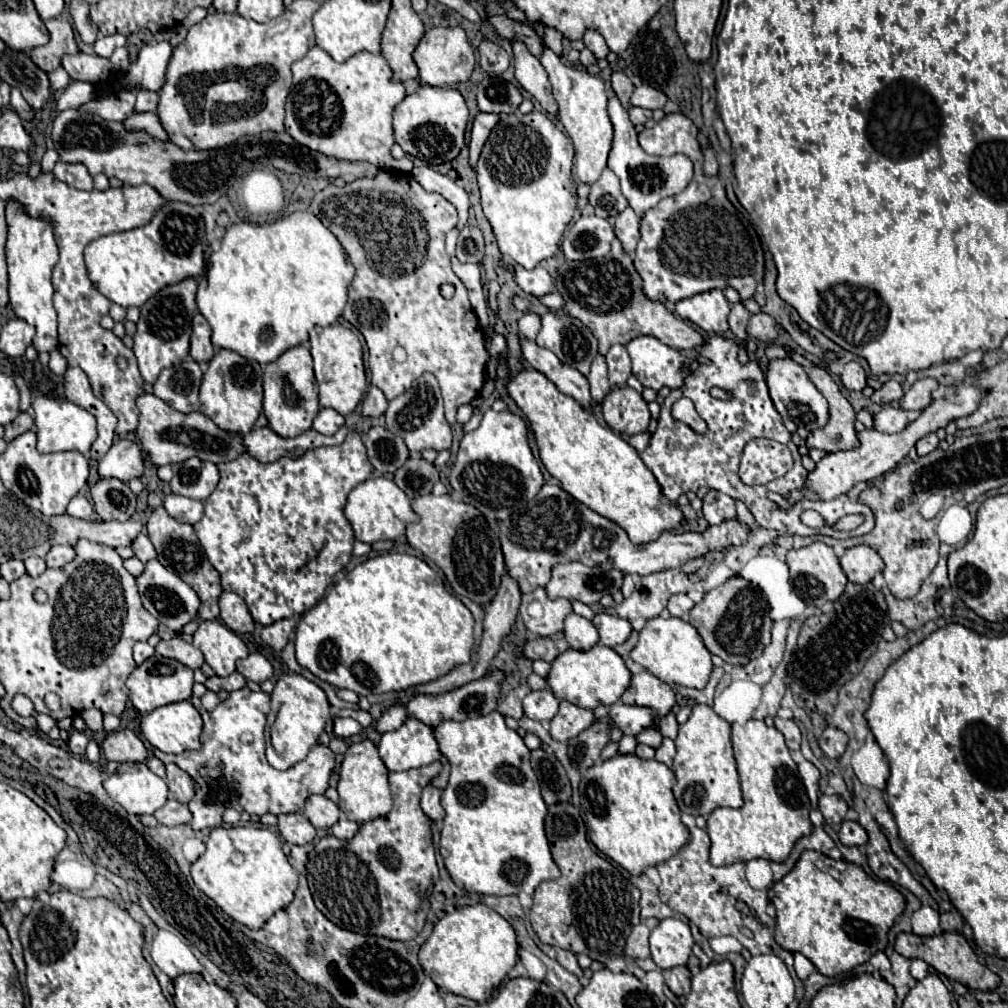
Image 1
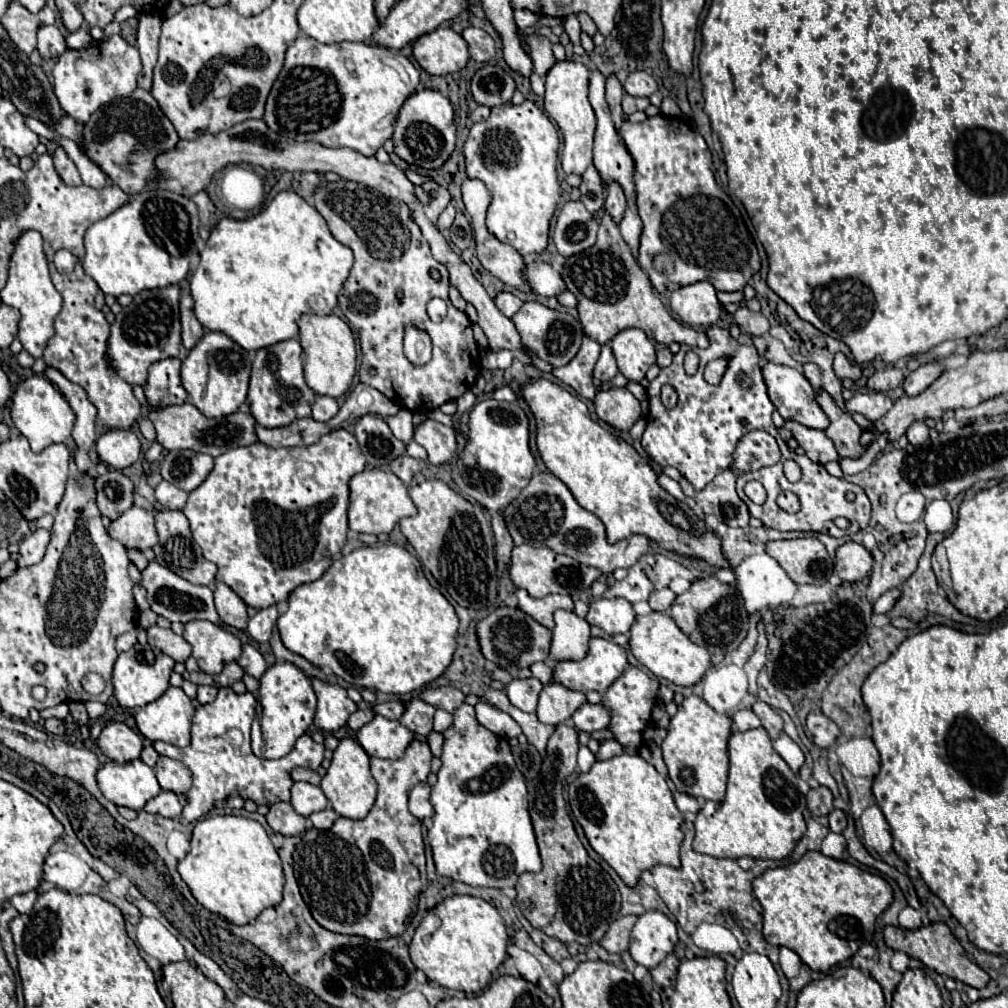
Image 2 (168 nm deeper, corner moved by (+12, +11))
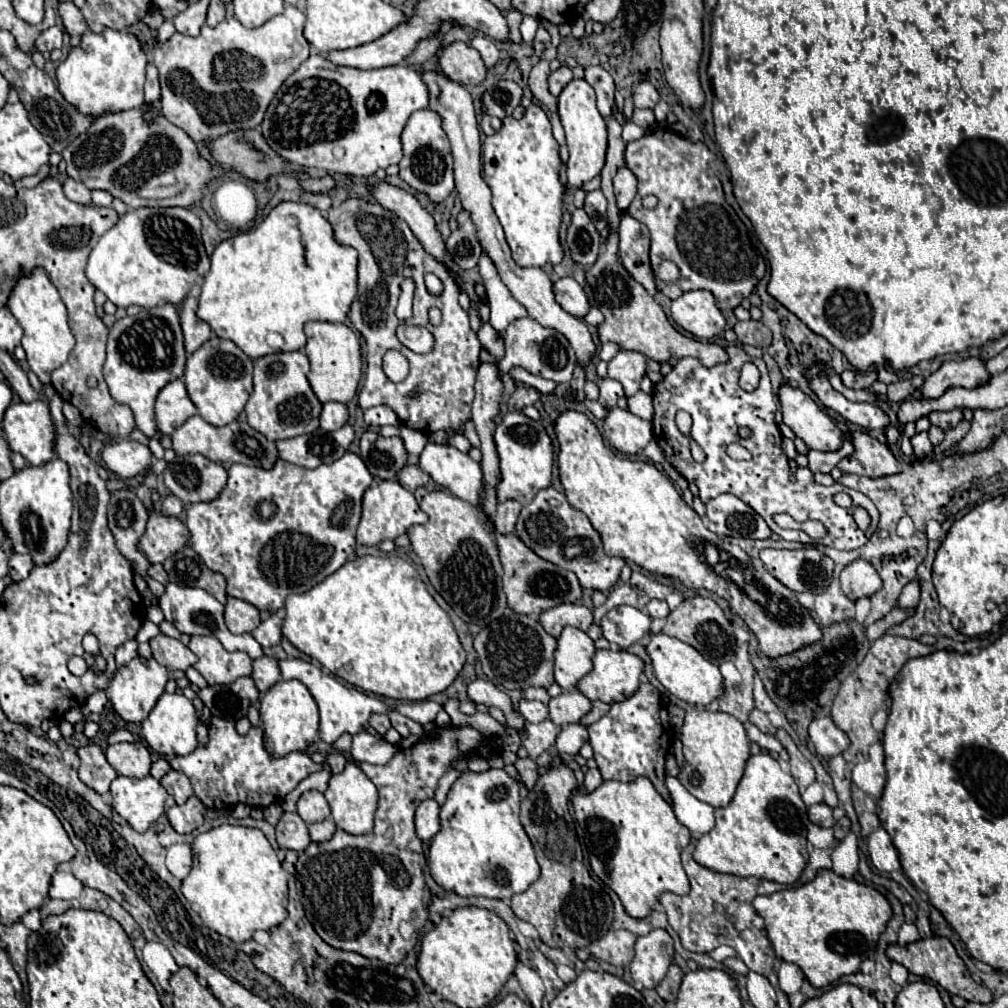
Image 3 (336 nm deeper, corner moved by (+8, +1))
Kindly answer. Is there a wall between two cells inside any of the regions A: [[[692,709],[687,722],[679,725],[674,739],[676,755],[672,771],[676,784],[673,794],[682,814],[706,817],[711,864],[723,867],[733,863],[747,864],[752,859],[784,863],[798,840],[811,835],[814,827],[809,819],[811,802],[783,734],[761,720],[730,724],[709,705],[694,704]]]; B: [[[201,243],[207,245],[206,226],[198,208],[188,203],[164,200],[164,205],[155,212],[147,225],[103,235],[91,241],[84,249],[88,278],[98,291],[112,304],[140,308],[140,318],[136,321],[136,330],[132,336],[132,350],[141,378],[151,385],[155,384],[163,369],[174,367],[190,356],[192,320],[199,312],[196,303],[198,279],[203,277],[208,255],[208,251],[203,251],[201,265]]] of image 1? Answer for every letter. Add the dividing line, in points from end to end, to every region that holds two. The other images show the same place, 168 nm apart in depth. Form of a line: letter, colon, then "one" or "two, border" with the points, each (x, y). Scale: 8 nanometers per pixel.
A: two, border (732, 724), (730, 741), (742, 804), (737, 808), (717, 807), (707, 817)
B: two, border (197, 279), (193, 276), (188, 276), (179, 282), (163, 287), (140, 308)

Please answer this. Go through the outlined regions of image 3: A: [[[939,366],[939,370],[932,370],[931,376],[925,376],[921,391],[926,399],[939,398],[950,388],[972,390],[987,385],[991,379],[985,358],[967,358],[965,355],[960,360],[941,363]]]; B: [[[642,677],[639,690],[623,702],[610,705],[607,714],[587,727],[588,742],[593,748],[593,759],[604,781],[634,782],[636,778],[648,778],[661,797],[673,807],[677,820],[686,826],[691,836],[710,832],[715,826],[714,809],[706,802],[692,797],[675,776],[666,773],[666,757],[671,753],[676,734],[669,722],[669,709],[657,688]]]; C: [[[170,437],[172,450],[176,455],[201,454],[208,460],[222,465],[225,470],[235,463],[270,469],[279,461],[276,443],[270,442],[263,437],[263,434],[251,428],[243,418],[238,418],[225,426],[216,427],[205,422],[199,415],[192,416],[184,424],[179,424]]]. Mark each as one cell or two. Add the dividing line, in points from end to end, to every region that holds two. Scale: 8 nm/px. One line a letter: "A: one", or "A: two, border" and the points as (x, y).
A: one
B: two, border (667, 774), (664, 783), (670, 793), (672, 806)
C: one

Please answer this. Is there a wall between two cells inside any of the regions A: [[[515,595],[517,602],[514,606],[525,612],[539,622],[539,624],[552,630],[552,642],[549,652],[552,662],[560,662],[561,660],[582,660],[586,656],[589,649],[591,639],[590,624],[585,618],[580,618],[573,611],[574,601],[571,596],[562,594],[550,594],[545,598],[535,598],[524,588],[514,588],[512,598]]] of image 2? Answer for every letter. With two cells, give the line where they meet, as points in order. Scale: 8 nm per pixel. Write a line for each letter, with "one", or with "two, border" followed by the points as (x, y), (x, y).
A: two, border (571, 611), (569, 609), (557, 609), (553, 613), (552, 629)

